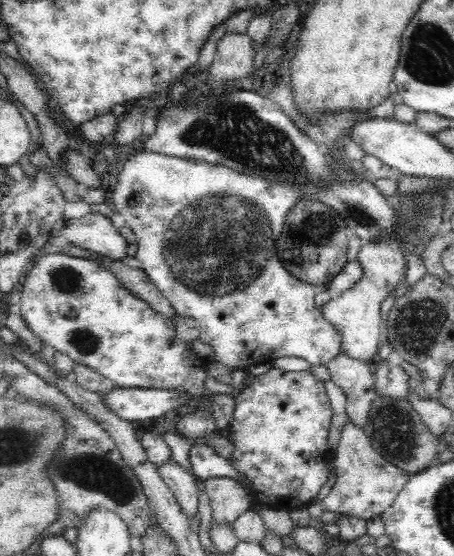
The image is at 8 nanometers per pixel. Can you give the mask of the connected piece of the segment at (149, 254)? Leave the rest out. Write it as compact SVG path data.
M142 150L134 152L126 157L125 164L117 173L117 181L114 185L111 197L116 212L122 215L126 227L136 235L136 261L140 265L140 270L148 276L148 279L160 289L164 296L168 298L178 316L194 319L200 329L199 339L208 343L215 353L215 361L237 370L243 368L248 370L252 365L258 363L268 363L281 357L302 357L312 365L323 364L332 359L339 350L341 344L341 334L330 324L324 316L320 314L314 303L316 297L316 287L297 279L287 267L280 262L277 251L278 240L280 239L286 214L289 207L300 201L297 189L288 189L282 185L268 185L264 179L252 179L246 175L240 175L237 171L212 165L203 161L190 161L170 156L162 156L159 153Z

